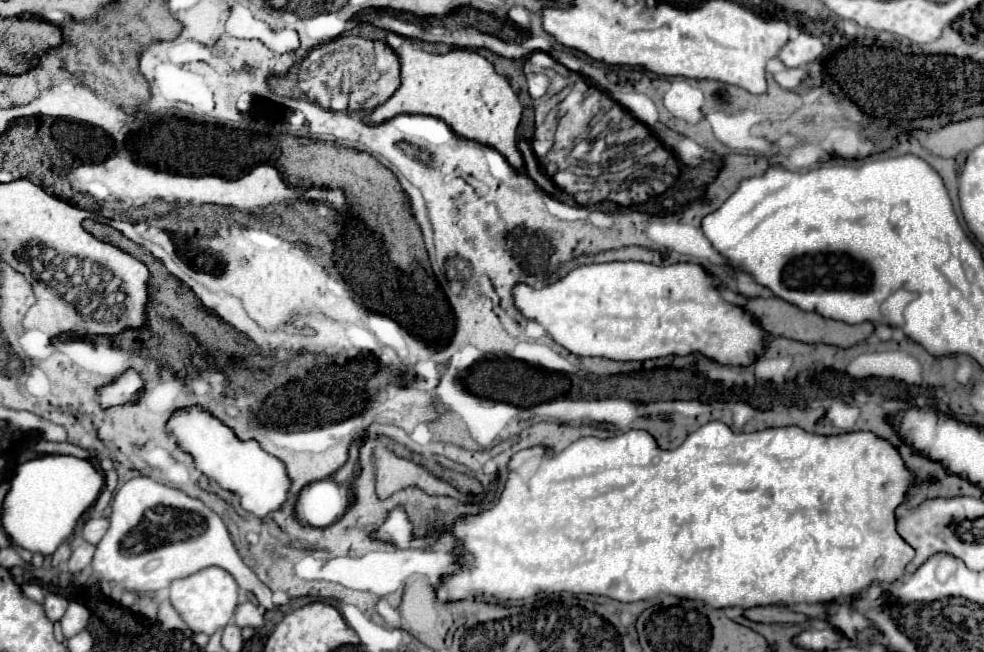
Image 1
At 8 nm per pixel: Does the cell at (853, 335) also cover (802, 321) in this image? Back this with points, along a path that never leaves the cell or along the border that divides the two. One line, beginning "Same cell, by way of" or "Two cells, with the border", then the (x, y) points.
Same cell, by way of (827, 330)

